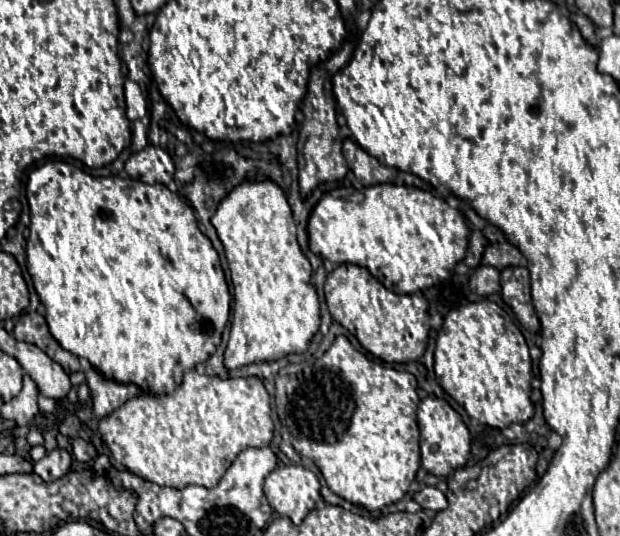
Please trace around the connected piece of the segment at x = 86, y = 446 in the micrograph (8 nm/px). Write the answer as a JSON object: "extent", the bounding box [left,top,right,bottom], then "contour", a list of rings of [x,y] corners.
{"extent":[72,440,98,464],"contour":[[[74,440],[74,442],[72,442],[72,454],[74,454],[74,458],[76,458],[76,460],[90,464],[90,462],[96,458],[96,454],[98,454],[98,452],[96,452],[96,448],[94,448],[90,442]]]}

